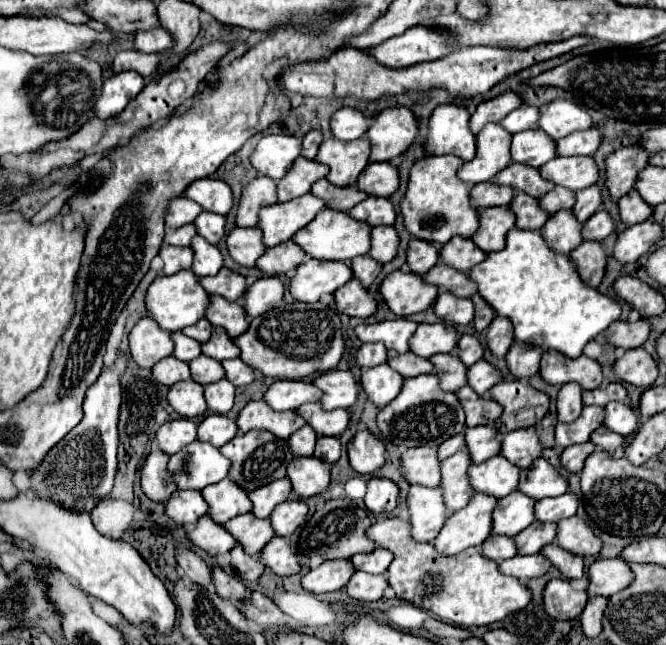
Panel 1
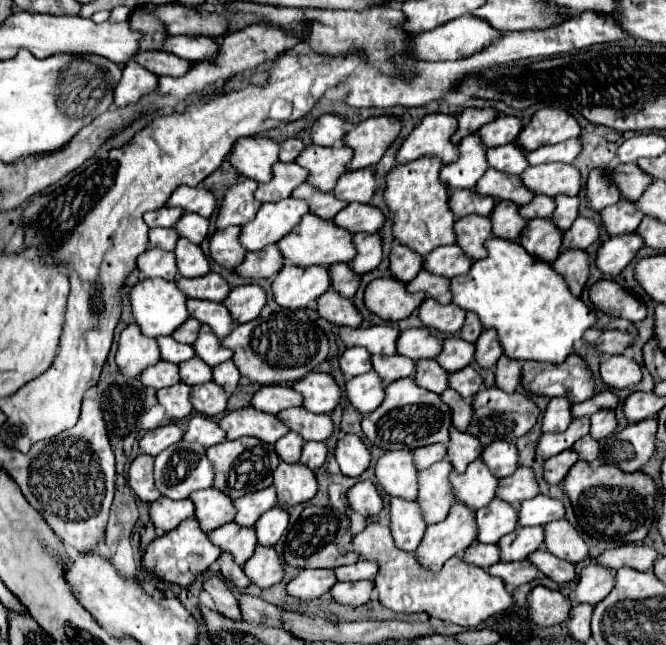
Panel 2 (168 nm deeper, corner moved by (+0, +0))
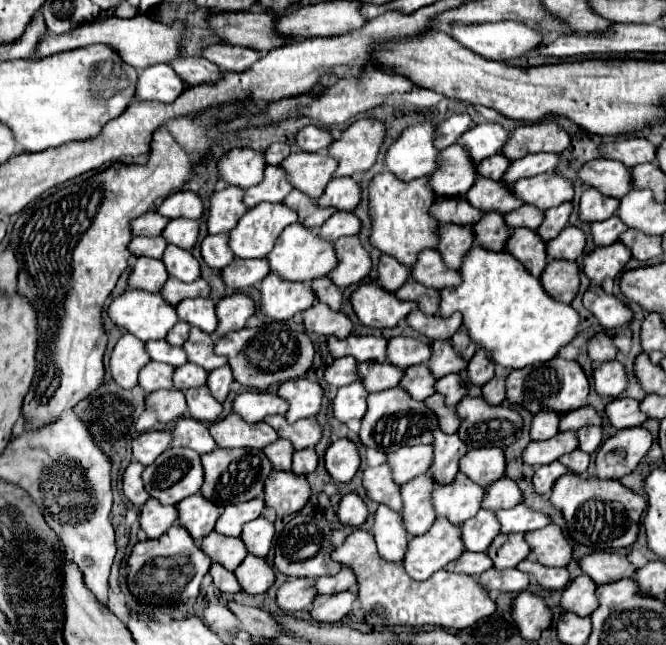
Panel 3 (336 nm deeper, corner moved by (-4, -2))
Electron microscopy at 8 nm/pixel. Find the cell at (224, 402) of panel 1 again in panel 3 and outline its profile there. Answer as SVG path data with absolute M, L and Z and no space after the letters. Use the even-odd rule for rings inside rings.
M197 387L197 389L187 389L185 391L187 397L187 407L189 407L189 415L197 421L203 423L213 423L219 419L223 405L217 403L217 399L209 393L209 387Z

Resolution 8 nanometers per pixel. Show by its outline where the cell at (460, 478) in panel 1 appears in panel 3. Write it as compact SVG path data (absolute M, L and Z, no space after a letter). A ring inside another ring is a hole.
M425 473L421 477L415 477L413 481L405 483L401 487L403 495L403 523L411 537L421 535L433 525L437 515L433 513L431 495L437 483L433 483L431 473Z

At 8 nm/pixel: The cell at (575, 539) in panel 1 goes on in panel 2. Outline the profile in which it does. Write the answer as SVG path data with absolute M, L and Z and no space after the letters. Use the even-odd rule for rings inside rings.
M557 519L553 523L547 523L543 529L545 529L543 549L549 551L551 555L569 563L579 563L581 559L587 557L589 553L587 543L581 539L581 535L569 521Z

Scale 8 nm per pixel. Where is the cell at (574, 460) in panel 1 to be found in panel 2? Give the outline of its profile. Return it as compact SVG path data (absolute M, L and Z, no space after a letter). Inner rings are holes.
M567 449L567 451L563 451L563 453L559 453L559 455L551 457L551 459L547 459L545 465L543 465L543 479L547 483L551 483L551 485L561 485L563 479L565 479L565 475L567 475L567 471L569 471L569 467L575 461L577 461L577 457L573 455L571 449Z

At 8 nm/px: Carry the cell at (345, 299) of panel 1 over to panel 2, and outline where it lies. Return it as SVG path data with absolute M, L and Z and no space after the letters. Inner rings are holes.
M325 291L317 299L317 315L333 325L339 327L359 327L361 325L361 313L355 309L351 299L341 299L341 295L335 295L335 291Z

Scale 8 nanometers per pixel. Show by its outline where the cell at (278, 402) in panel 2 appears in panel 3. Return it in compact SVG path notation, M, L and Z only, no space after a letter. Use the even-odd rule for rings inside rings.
M247 391L237 395L233 401L233 411L241 415L247 423L263 421L267 415L285 413L287 409L287 401L271 391Z

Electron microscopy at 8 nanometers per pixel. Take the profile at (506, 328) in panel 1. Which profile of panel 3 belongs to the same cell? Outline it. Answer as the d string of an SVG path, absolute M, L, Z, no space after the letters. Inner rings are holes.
M477 349L477 353L473 355L473 359L467 365L467 371L469 371L469 379L475 385L483 387L487 381L493 379L495 365L493 365L493 361L489 361L489 355L485 353L485 349Z

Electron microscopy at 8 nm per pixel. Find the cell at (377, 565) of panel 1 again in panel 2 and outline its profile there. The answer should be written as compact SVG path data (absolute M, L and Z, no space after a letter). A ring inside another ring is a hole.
M357 561L353 565L343 565L333 569L337 581L361 581L361 579L373 579L377 573L377 563L369 561Z

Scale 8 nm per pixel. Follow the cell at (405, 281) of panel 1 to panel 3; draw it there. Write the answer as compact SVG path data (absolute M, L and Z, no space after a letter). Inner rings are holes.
M365 283L351 295L353 309L363 325L369 327L395 327L415 307L415 301L401 301L395 293L385 291L377 283Z

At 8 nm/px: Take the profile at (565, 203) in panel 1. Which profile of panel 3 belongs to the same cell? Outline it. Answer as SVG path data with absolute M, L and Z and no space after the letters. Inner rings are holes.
M523 205L511 213L505 215L505 221L509 227L527 227L527 229L537 229L543 223L545 213L533 205Z

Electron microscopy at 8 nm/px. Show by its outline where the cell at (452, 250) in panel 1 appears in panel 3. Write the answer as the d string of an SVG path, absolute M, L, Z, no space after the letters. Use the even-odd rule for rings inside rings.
M427 249L419 253L421 257L413 265L413 279L421 281L427 287L445 289L445 287L457 287L461 283L461 273L455 269L445 269L443 257L439 251Z

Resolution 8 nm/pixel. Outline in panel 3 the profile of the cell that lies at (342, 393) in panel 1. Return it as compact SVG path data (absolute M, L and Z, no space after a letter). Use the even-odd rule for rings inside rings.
M301 377L301 379L291 379L281 383L277 389L277 395L289 401L289 411L285 413L289 423L295 423L305 417L315 417L321 411L323 403L323 389L319 381Z

